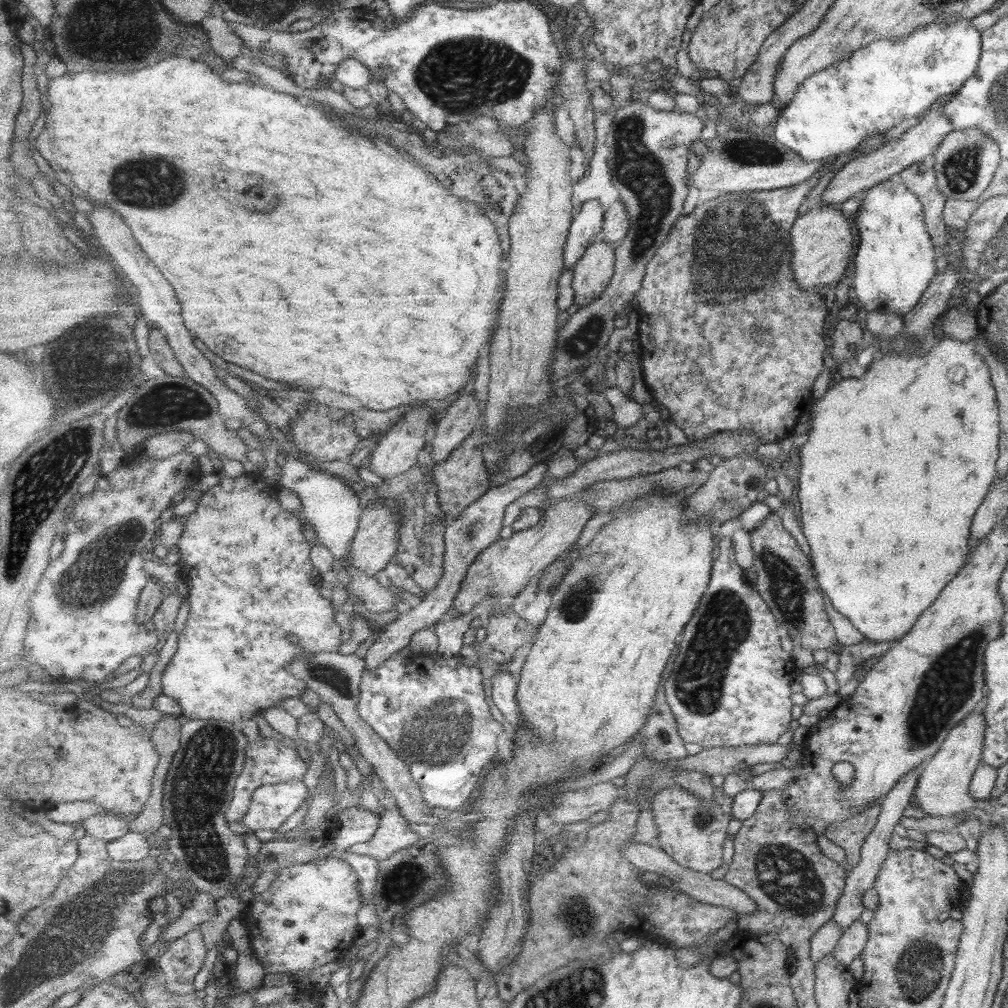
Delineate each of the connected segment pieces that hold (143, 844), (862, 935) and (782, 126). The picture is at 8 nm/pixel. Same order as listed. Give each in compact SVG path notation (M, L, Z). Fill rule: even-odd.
M132 831L123 838L110 841L107 848L115 860L123 862L140 861L156 854L149 835Z
M856 920L842 931L831 953L837 962L848 966L853 958L861 956L867 939L866 924Z
M959 18L951 22L932 21L923 28L917 28L915 32L904 36L902 40L898 40L898 38L896 38L896 40L875 40L853 51L838 63L832 64L819 73L815 73L810 79L803 80L801 86L795 91L793 99L780 111L772 135L779 140L779 142L786 145L787 148L790 148L793 152L797 152L798 155L802 157L802 160L822 161L823 159L829 159L843 154L843 152L847 152L847 150L853 151L863 139L871 135L883 135L887 130L899 124L903 119L922 115L935 104L938 104L940 96L955 93L963 82L965 82L967 78L970 78L971 74L975 72L980 52L980 32L971 25L969 18Z

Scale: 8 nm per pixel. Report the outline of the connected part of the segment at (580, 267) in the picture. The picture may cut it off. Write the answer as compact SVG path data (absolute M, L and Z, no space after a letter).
M600 236L573 268L574 303L579 309L595 303L607 291L615 274L616 252L617 244Z

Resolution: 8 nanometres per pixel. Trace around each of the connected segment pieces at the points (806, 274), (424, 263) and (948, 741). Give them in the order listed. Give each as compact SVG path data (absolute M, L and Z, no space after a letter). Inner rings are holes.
M813 203L802 216L795 219L794 226L790 228L791 243L793 249L793 260L791 266L794 268L795 282L798 282L799 289L811 291L817 290L821 286L832 287L835 280L839 280L845 268L847 260L851 258L851 234L847 215L841 215L839 206L819 205Z
M181 57L169 58L169 60L163 60L151 68L143 68L143 70L135 70L135 72L79 72L79 74L67 74L67 76L53 77L50 79L48 84L48 100L50 101L51 107L49 108L49 114L45 117L45 120L41 123L38 130L43 130L43 134L39 136L37 132L36 137L39 142L37 142L36 148L39 148L39 152L43 154L53 170L57 172L57 178L65 184L65 172L71 174L71 182L73 186L69 188L75 188L79 192L73 192L79 196L79 200L87 199L91 202L92 206L99 208L99 206L111 206L115 208L117 212L123 214L125 222L131 226L137 242L141 244L141 248L149 254L149 258L159 266L159 270L165 274L165 278L175 286L177 290L177 296L183 306L183 318L185 318L185 326L193 332L197 332L195 336L203 340L215 354L218 354L221 358L226 361L233 362L239 366L249 368L253 372L261 374L261 376L266 376L271 380L279 381L288 387L293 387L295 382L301 382L301 384L311 384L311 386L327 386L327 388L333 388L333 390L339 390L347 396L355 396L361 400L361 404L366 408L371 408L371 410L377 410L381 412L387 412L387 410L393 410L393 408L399 408L399 406L410 406L415 404L415 402L425 403L428 400L443 400L447 398L449 394L455 394L457 390L461 390L471 374L473 374L473 366L477 364L479 356L481 356L481 348L485 344L489 344L491 336L493 336L493 330L498 327L498 322L501 320L501 306L505 298L505 292L507 292L507 280L506 280L506 270L508 269L508 261L503 258L503 245L501 244L501 239L499 233L497 232L497 227L493 224L493 221L481 210L481 207L476 202L471 202L470 200L463 200L454 194L448 188L445 188L439 181L435 178L434 174L431 174L428 170L425 170L422 166L419 166L415 162L407 160L398 151L390 150L384 146L381 146L373 138L369 136L363 136L359 134L356 130L349 130L349 125L346 122L335 121L333 118L329 117L323 110L317 108L315 105L304 105L297 100L297 97L291 94L277 92L270 89L269 86L263 86L260 84L253 85L249 82L240 82L238 84L233 84L225 82L221 78L221 74L215 72L213 68L207 63L201 60L195 60L194 57ZM217 172L245 172L245 174L257 174L259 172L259 180L265 180L269 184L273 184L273 192L277 196L277 204L275 204L275 210L271 212L259 212L259 210L247 210L235 202L229 202L229 198L223 198L217 190L215 190L215 174Z
M978 706L949 729L947 736L939 745L937 753L924 763L923 772L917 778L917 786L912 791L911 800L916 801L916 806L926 816L955 815L961 811L969 811L977 804L969 796L967 788L969 780L980 762L984 728L985 721Z

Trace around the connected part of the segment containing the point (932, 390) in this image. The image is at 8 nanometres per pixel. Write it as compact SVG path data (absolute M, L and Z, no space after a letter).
M941 336L941 342L937 341L927 352L915 348L907 353L886 351L875 355L859 378L843 373L836 383L831 382L823 396L808 410L809 433L800 448L797 480L800 530L809 545L812 572L817 576L821 592L827 596L834 610L845 616L864 638L874 642L897 641L911 628L923 610L933 604L941 589L965 564L970 553L968 538L971 519L996 476L994 462L998 457L1000 433L996 407L996 394L990 382L987 363L973 348L971 339L957 342Z

